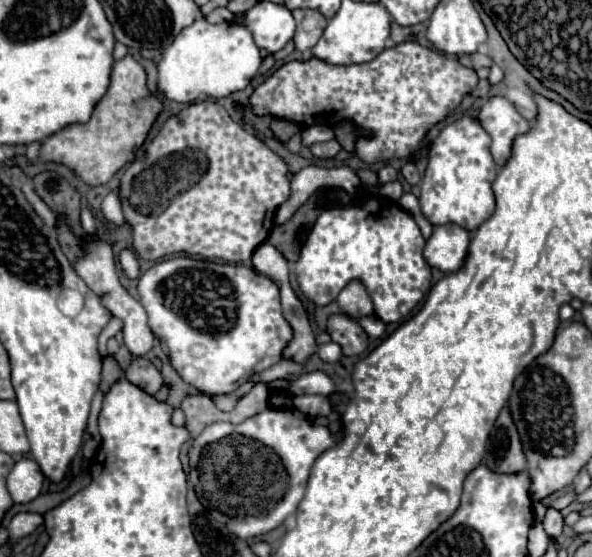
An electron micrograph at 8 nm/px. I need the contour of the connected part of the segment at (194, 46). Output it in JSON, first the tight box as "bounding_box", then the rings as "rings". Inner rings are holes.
{"bounding_box":[156,17,260,103],"rings":[[[198,17],[162,51],[162,59],[156,65],[158,91],[176,103],[194,103],[202,97],[228,97],[234,91],[242,91],[252,81],[260,63],[260,51],[248,29],[238,23],[212,25],[204,17]]]}

